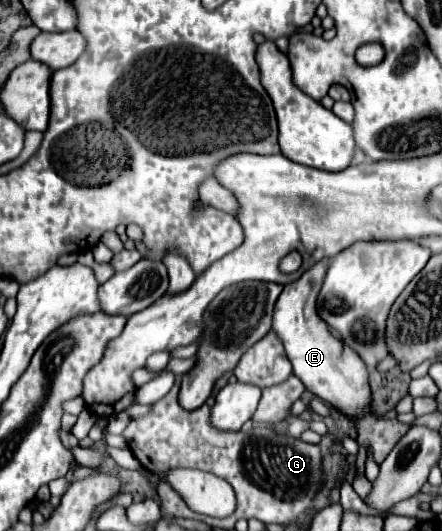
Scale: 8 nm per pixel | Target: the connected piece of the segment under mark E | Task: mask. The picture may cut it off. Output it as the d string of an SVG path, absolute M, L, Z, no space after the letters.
M324 259L322 263L316 263L310 271L302 275L302 279L298 279L298 283L290 283L284 287L274 307L272 331L284 343L286 355L294 367L294 375L304 383L304 387L310 393L332 403L342 413L356 419L358 443L362 447L370 445L374 451L376 463L380 463L380 459L386 457L390 449L396 445L396 441L408 431L408 425L402 425L396 419L392 421L378 419L376 415L368 411L370 387L368 387L366 365L362 363L362 359L358 359L358 355L354 355L354 351L350 351L350 347L344 347L344 343L330 331L330 327L326 327L326 323L322 323L322 319L318 319L316 297L322 287L326 265L328 265L328 259Z

